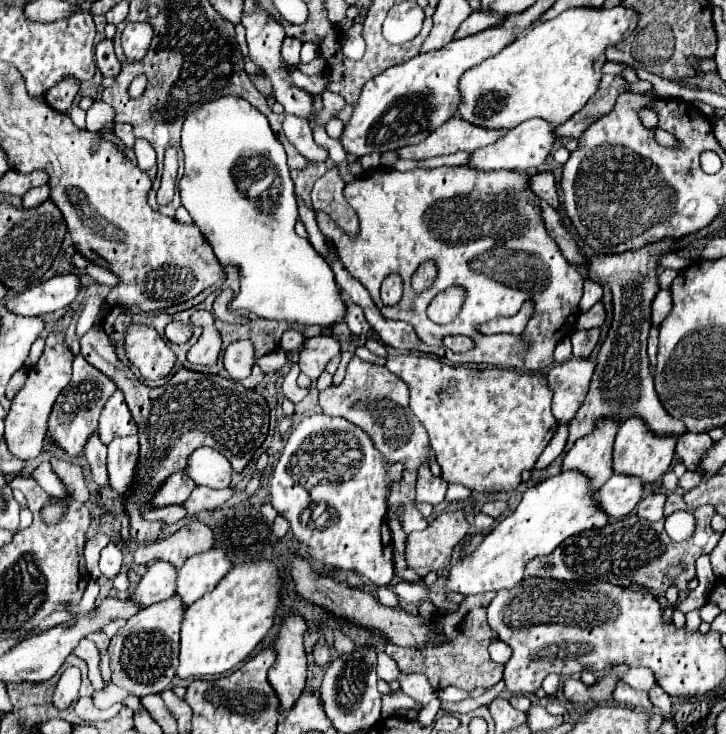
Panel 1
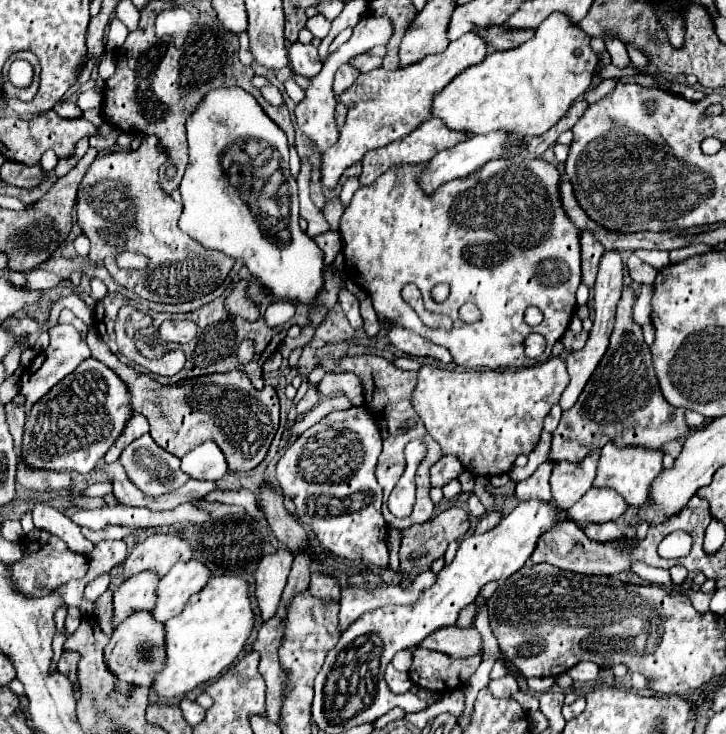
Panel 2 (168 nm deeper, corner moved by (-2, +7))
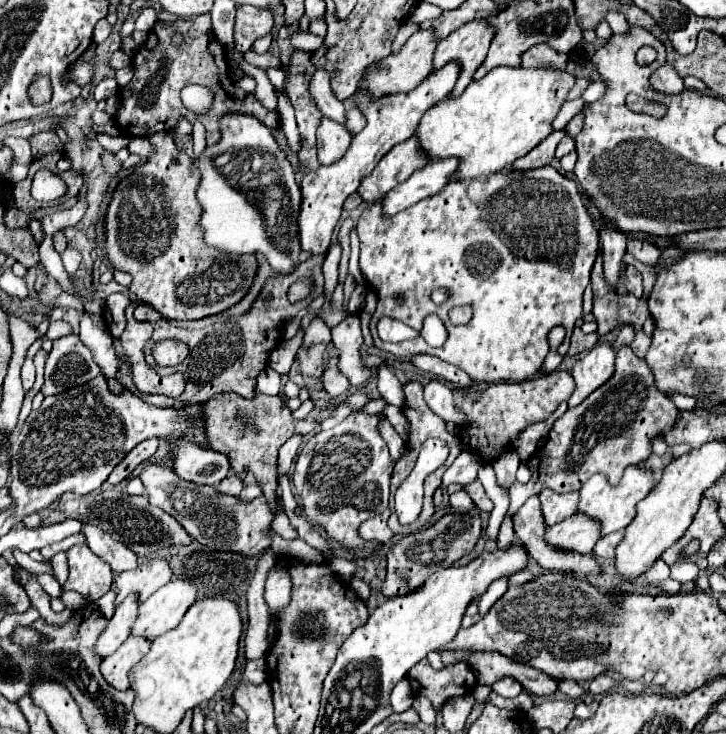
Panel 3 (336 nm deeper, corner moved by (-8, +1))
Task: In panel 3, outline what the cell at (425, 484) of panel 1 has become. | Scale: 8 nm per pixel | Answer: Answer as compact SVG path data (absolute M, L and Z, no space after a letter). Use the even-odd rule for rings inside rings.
M463 451L453 465L445 471L443 475L443 487L451 485L451 483L459 483L459 485L469 485L477 479L477 471L479 471L481 461L477 461L477 455L471 451Z

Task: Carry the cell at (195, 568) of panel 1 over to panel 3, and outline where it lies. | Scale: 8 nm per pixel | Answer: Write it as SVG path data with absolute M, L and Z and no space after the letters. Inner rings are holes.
M191 579L169 581L141 603L139 617L131 629L131 635L155 639L161 633L175 629L195 599L197 585Z

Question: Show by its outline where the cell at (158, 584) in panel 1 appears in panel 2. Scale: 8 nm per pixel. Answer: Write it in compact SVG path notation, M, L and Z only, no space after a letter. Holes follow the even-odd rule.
M153 571L139 573L123 581L113 597L113 627L137 611L151 611L155 605L157 583L159 575L153 575Z

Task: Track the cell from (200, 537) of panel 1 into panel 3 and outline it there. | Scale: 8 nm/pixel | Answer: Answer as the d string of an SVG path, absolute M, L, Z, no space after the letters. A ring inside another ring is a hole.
M149 559L147 563L139 565L147 567L145 571L135 569L135 571L123 571L117 575L115 585L117 585L117 603L121 603L129 593L137 591L139 601L145 601L151 593L155 593L159 587L171 581L173 577L173 567L169 559ZM149 567L157 567L155 571L149 571Z

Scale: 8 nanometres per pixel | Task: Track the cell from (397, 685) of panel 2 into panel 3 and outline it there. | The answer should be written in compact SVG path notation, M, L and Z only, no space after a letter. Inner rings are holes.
M401 679L391 693L391 707L395 713L401 713L401 711L409 709L411 703L413 703L413 691L409 685L409 679Z

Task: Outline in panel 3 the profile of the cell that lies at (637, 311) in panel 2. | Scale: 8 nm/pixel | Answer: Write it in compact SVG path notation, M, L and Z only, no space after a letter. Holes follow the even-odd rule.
M631 325L623 327L623 329L621 329L621 333L619 333L619 337L617 337L617 339L615 339L615 343L613 343L615 351L617 351L621 345L629 345L629 341L633 341L633 337L635 337L635 329L633 329Z

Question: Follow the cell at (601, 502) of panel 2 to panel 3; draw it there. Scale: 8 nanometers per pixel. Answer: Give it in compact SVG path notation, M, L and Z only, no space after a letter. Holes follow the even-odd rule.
M575 513L565 521L549 527L545 537L553 547L589 553L601 537L601 525L585 513Z

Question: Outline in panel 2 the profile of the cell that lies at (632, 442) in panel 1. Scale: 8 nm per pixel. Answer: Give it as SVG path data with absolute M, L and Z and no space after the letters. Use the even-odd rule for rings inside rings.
M607 443L599 455L599 467L593 487L609 487L625 499L627 507L641 507L647 501L649 485L663 471L661 461L663 461L663 451L653 451L643 447L617 447L613 443Z

